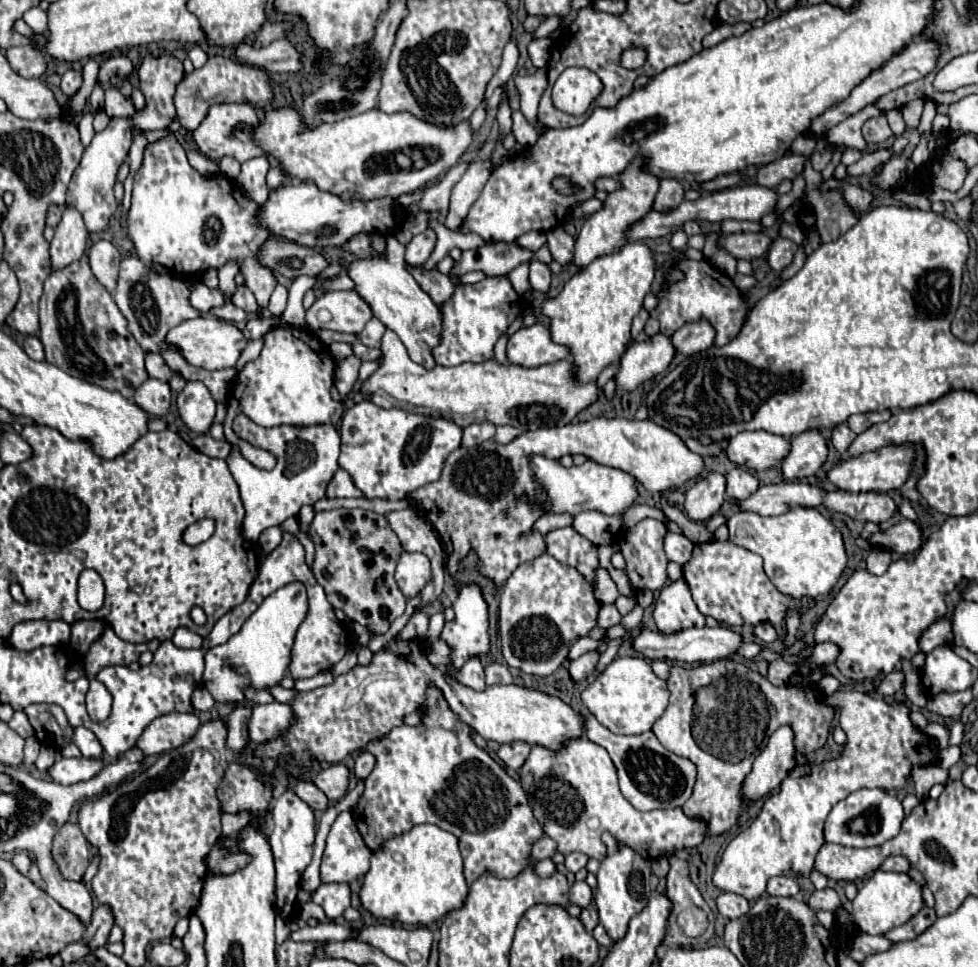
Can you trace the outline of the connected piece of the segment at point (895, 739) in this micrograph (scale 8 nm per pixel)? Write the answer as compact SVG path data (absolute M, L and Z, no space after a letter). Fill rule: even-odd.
M837 692L839 696L839 726L847 734L845 748L839 758L827 760L821 764L797 764L789 776L781 782L781 788L777 794L771 794L761 814L755 818L755 822L741 834L737 834L731 844L725 848L721 862L717 864L717 870L713 874L713 884L723 892L735 892L745 896L747 900L757 900L761 894L765 894L767 882L773 876L807 876L813 870L813 860L819 848L823 846L823 826L827 820L827 814L831 808L847 798L851 792L859 788L881 788L881 790L903 790L907 780L911 778L913 768L931 766L939 760L939 746L935 740L931 740L927 734L923 734L919 728L913 726L909 718L909 706L905 702L901 704L887 704L883 698L873 698L863 692Z

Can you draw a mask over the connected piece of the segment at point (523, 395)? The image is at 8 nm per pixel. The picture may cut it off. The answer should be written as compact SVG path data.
M393 330L385 332L381 352L383 364L361 388L361 392L369 394L373 404L381 408L403 408L433 418L447 418L463 428L475 422L493 422L497 426L511 424L521 430L537 430L551 426L551 420L553 426L565 426L581 410L603 396L603 390L595 380L589 384L581 384L577 380L577 366L571 358L535 368L515 364L501 366L495 360L487 360L481 364L465 362L455 368L435 366L433 370L425 370L409 358L407 348Z

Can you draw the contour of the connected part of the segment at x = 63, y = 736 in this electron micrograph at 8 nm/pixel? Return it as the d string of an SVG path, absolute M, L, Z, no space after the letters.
M33 704L25 708L25 714L29 716L29 722L35 728L35 736L41 744L63 748L65 744L71 742L73 730L67 724L67 718L59 706L55 706L55 714L53 714L53 706Z

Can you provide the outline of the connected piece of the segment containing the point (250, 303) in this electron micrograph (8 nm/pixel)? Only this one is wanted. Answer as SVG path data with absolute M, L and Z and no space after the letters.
M239 284L235 288L235 294L231 294L231 298L227 298L227 302L235 304L237 308L243 308L247 312L255 312L259 308L257 302L255 302L255 296L251 294L251 290L245 284Z

